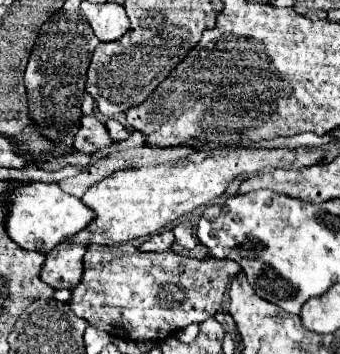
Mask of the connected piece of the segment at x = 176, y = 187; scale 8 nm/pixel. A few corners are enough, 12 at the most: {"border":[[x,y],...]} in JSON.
{"border":[[221,147],[89,187],[79,245],[153,235],[239,175],[321,163],[323,147]]}

